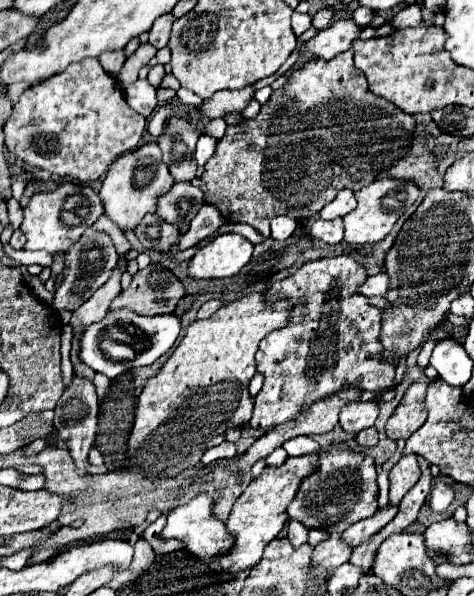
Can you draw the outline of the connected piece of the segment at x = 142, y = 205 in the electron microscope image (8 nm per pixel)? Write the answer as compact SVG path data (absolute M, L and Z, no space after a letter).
M145 143L143 147L125 153L113 161L113 165L107 171L107 177L101 187L101 201L105 203L105 215L121 227L121 231L135 229L143 215L155 213L157 199L165 195L175 179L171 177L167 165L161 161L161 149L157 143Z

